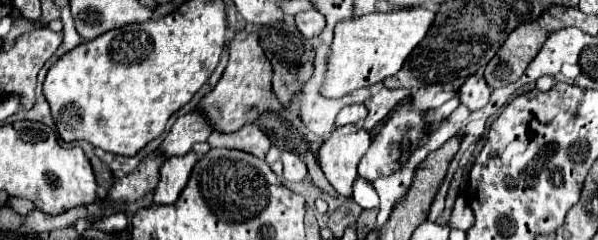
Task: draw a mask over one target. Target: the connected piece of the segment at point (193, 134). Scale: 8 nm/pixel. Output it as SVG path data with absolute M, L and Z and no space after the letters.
M188 113L184 117L178 117L166 139L162 141L160 155L164 157L174 157L174 155L184 155L192 149L194 143L206 141L210 137L212 129L208 121L204 121L202 115L198 113Z

